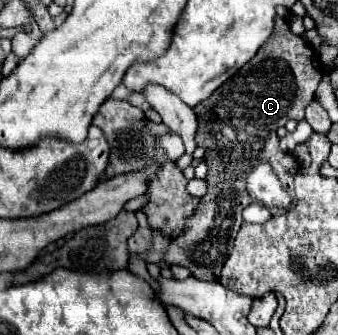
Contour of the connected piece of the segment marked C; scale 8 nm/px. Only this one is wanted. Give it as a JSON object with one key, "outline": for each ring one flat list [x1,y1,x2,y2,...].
{"outline":[[277,17,273,37,269,37,257,55,207,97,205,103,193,107,199,119,195,143,205,149,205,163,209,167,207,193,201,197,197,211,187,217,185,229,169,241,163,253,167,265,189,267,191,275,203,281,219,279,223,263,233,249,235,235,243,223,241,211,255,203,247,195,245,179,257,163,267,161,283,189,293,195,293,177,299,171,299,163,293,155,281,153,275,131,289,119,303,119,305,105,315,97,321,77,315,51,303,41,303,37,289,31,285,19]]}

